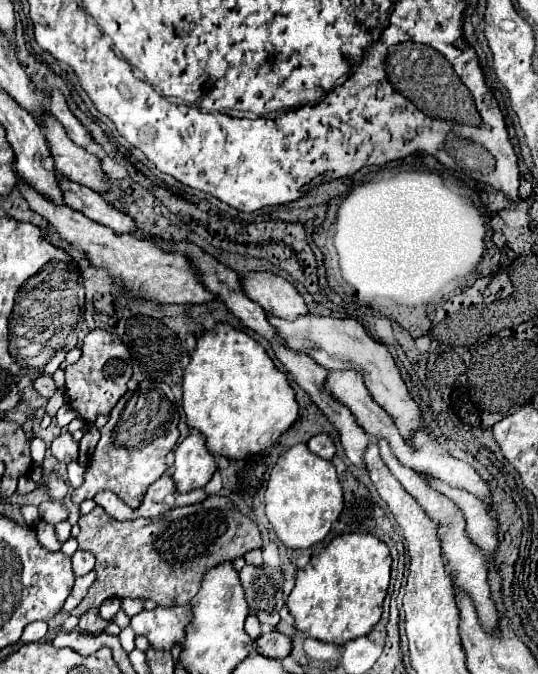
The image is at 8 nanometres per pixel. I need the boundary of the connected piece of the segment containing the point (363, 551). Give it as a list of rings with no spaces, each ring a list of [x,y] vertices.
[[[346,532],[336,536],[320,556],[312,558],[296,574],[296,584],[288,598],[288,610],[296,618],[298,630],[304,636],[310,636],[322,642],[332,642],[332,644],[346,644],[352,638],[366,636],[380,620],[382,602],[386,598],[388,584],[390,584],[390,566],[392,566],[390,550],[376,536],[362,534],[362,532]]]

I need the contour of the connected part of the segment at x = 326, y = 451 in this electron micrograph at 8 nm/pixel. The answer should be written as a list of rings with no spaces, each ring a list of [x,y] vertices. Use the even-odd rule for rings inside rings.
[[[316,434],[308,440],[308,448],[312,454],[324,458],[324,460],[332,460],[334,456],[334,442],[328,434]]]

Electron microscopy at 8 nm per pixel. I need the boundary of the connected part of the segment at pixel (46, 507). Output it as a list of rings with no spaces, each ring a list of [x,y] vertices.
[[[48,500],[48,502],[42,502],[38,510],[40,510],[40,518],[48,524],[58,524],[58,522],[68,520],[68,506],[64,502]]]

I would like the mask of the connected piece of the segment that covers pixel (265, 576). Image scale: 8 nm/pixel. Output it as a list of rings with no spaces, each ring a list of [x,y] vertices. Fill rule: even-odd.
[[[246,564],[240,570],[240,580],[246,592],[246,602],[250,614],[256,616],[262,624],[276,626],[280,622],[280,610],[284,606],[284,596],[280,590],[280,568],[250,566]]]

